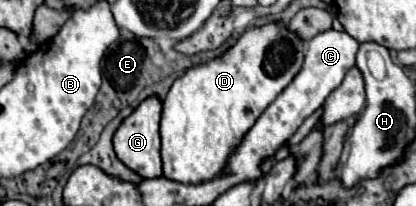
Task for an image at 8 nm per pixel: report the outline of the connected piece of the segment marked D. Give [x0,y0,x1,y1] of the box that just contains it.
[161,21,307,183]

